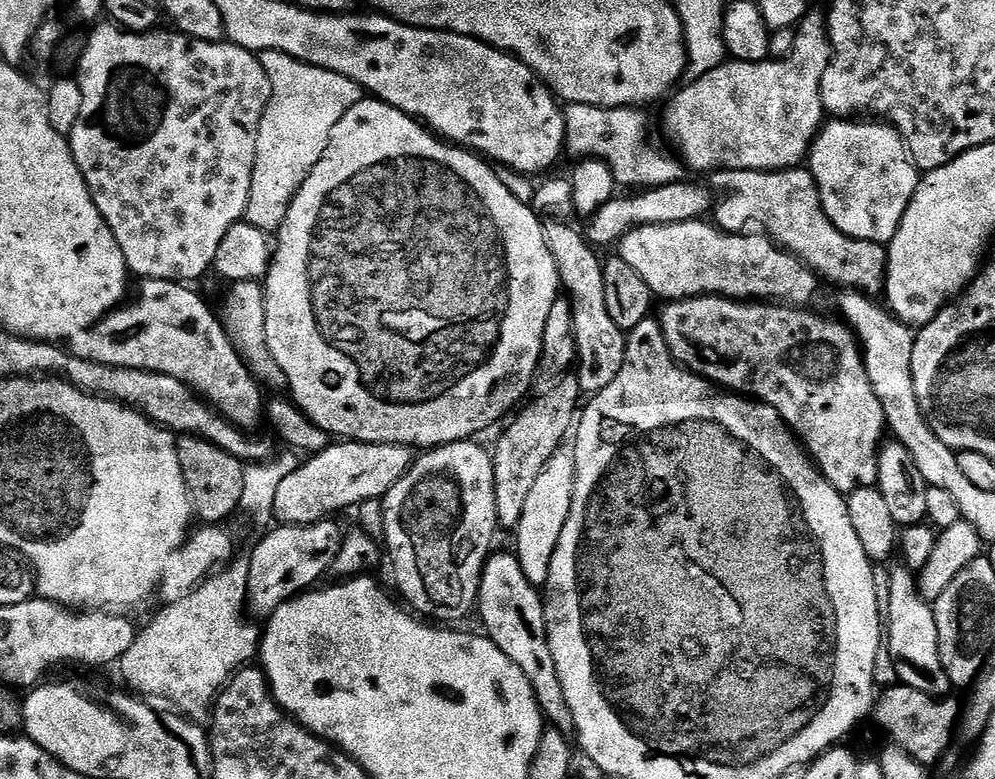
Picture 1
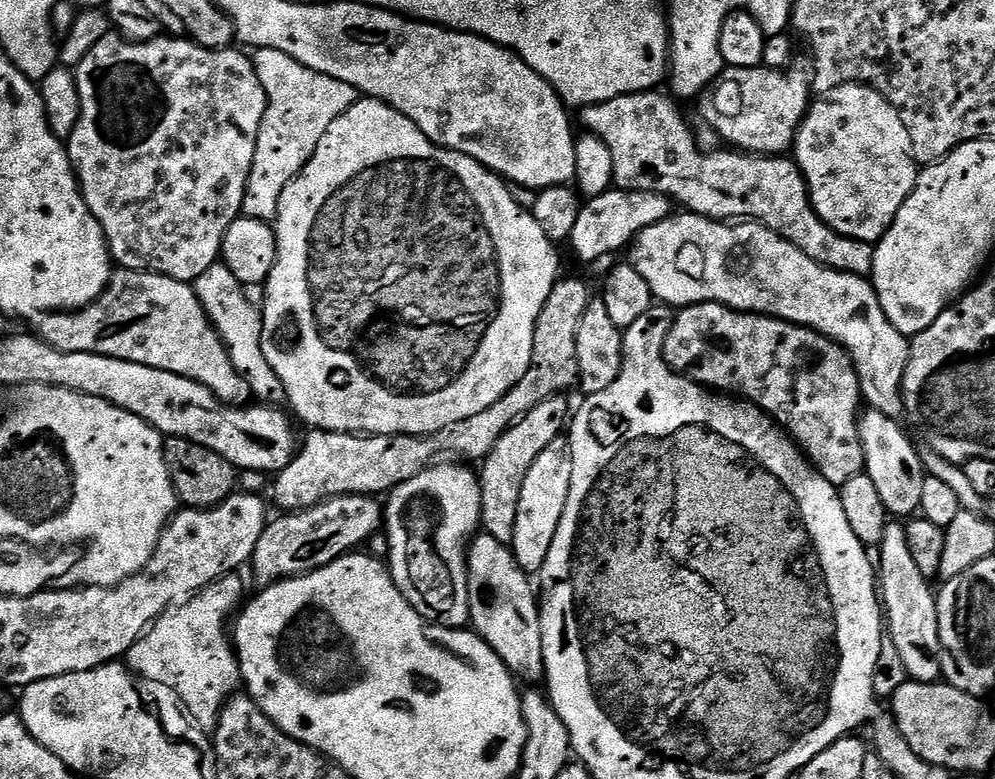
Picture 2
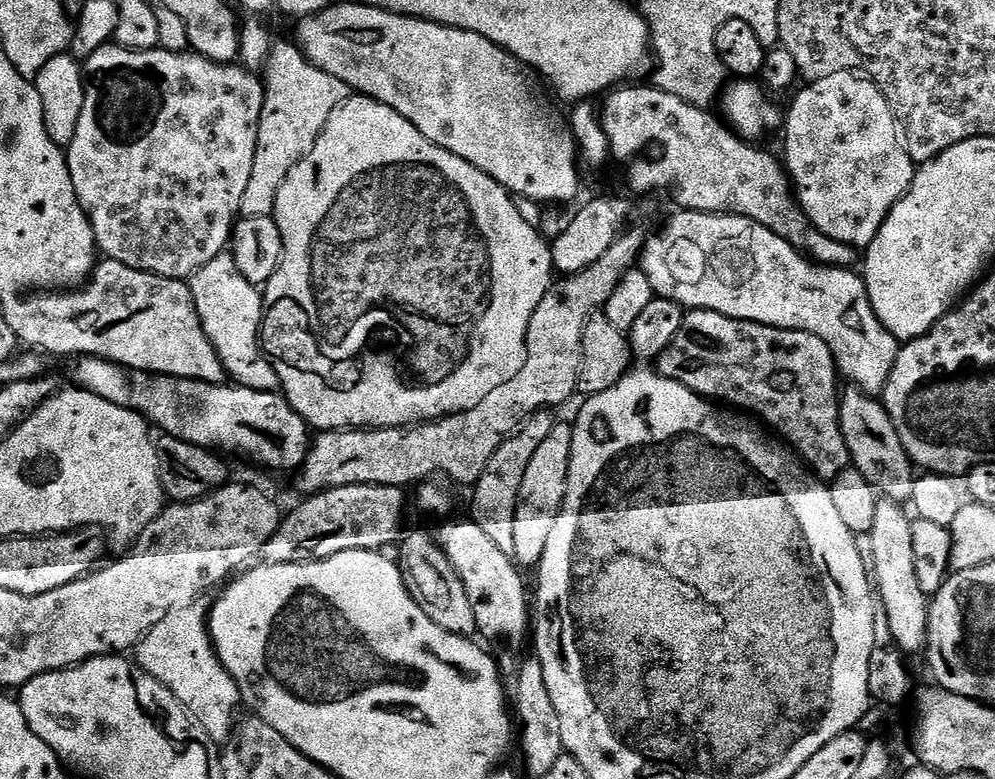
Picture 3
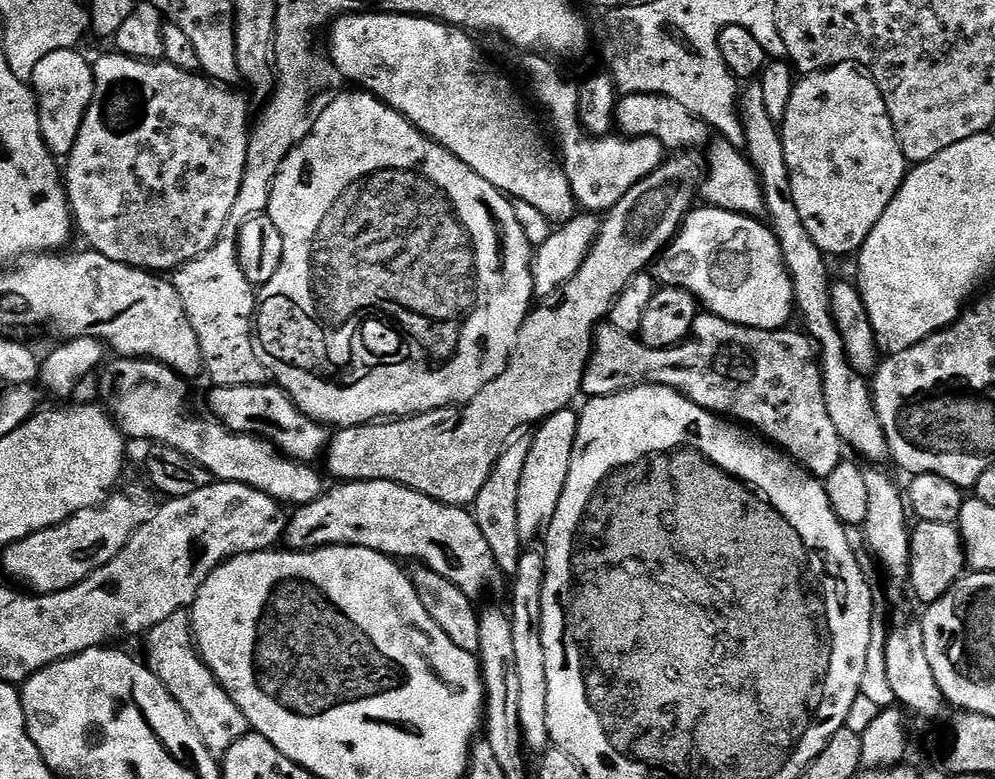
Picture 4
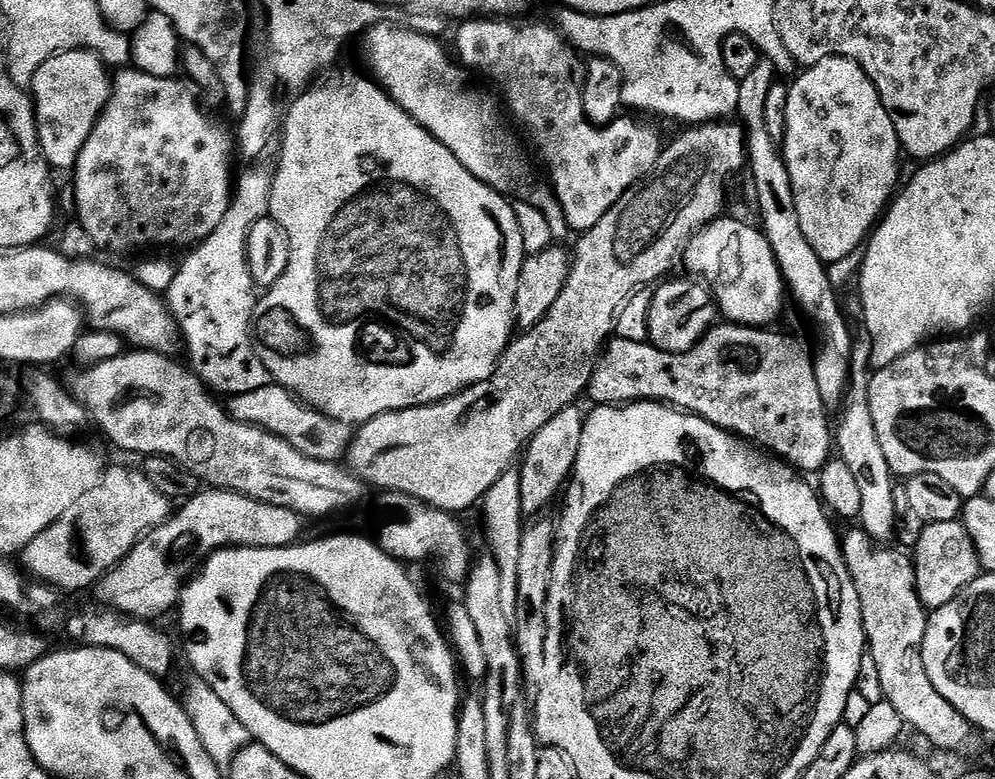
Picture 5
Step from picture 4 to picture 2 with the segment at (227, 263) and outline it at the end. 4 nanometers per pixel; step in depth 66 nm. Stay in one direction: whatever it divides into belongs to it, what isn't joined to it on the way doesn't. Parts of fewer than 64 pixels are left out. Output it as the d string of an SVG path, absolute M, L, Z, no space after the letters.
M217 262L212 264L211 268L206 270L206 273L200 275L196 281L194 281L194 287L196 290L196 296L199 299L200 302L202 302L204 313L207 314L208 320L211 321L212 327L216 330L216 332L219 334L221 340L223 341L226 348L229 350L229 356L231 358L231 361L234 362L235 369L238 370L240 375L244 378L246 383L248 384L249 393L256 399L256 397L259 399L257 400L259 403L262 403L266 406L278 406L281 405L286 399L287 396L285 394L285 386L282 385L282 380L278 378L278 374L274 373L273 367L270 366L268 361L266 361L266 358L264 356L264 352L261 349L261 332L264 329L264 321L263 321L263 313L254 305L250 304L247 296L244 294L246 292L245 287L238 282L236 278L234 278L234 274L232 274L228 267L226 267L222 262Z

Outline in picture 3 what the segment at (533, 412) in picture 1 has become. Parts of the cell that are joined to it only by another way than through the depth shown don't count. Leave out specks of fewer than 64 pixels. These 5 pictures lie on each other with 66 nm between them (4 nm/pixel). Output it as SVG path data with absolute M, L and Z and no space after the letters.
M551 411L535 412L529 420L520 425L520 431L514 433L498 450L494 450L494 458L486 466L486 470L476 479L472 496L472 523L482 526L482 530L498 545L502 554L512 557L514 554L514 514L518 506L518 494L522 490L522 478L526 478L526 470L538 451L538 446L554 430L558 422Z

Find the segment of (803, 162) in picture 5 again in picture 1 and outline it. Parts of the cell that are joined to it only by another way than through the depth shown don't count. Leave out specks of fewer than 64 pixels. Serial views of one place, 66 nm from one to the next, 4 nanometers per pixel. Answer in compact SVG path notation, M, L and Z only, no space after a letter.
M832 118L821 127L806 157L820 195L822 211L842 234L887 245L910 206L922 175L912 163L899 132L887 122L855 124L852 118Z

